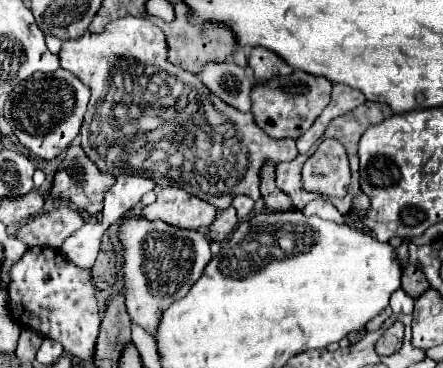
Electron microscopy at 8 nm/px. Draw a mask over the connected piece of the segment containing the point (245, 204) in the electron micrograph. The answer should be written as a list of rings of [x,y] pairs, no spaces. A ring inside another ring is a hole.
[[[235,196],[233,200],[233,208],[237,210],[237,216],[239,218],[245,218],[251,210],[253,210],[253,200],[249,200],[249,196]]]

